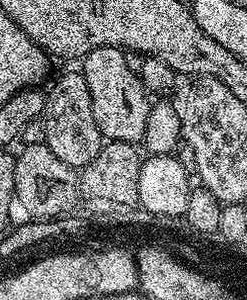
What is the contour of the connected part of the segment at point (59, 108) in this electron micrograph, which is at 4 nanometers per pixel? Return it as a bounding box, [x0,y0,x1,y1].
[43,71,103,168]

